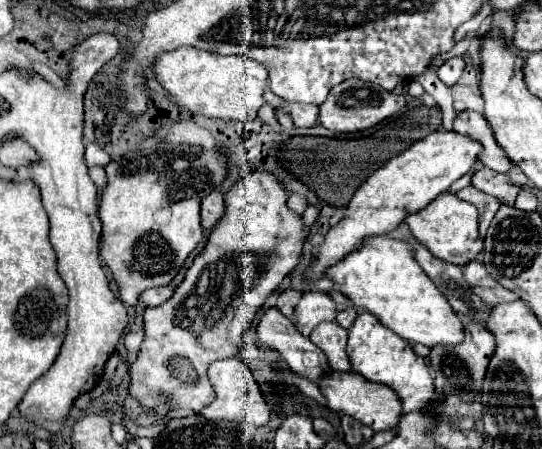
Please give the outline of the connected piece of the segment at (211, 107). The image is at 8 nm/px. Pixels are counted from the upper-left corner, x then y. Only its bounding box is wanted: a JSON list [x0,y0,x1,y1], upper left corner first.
[155,46,267,122]

